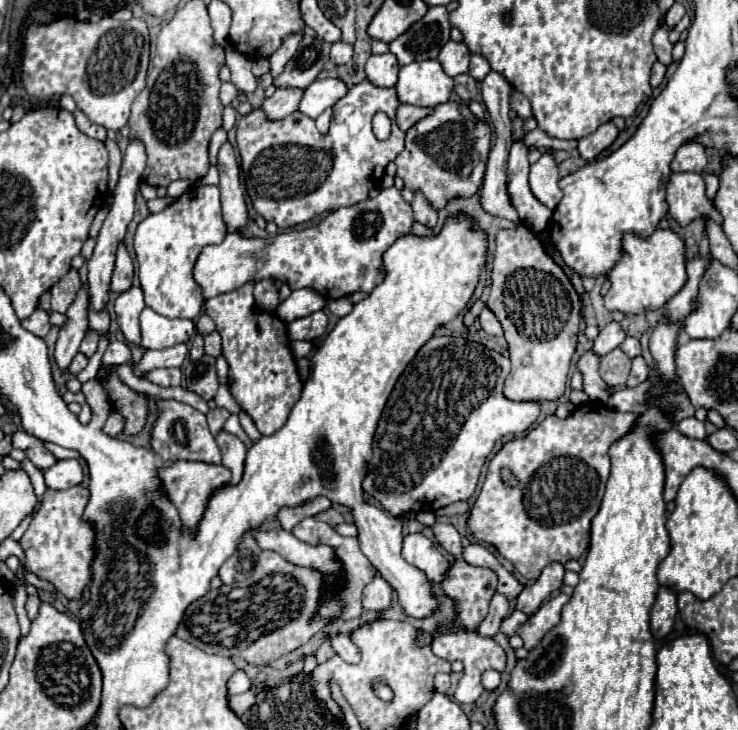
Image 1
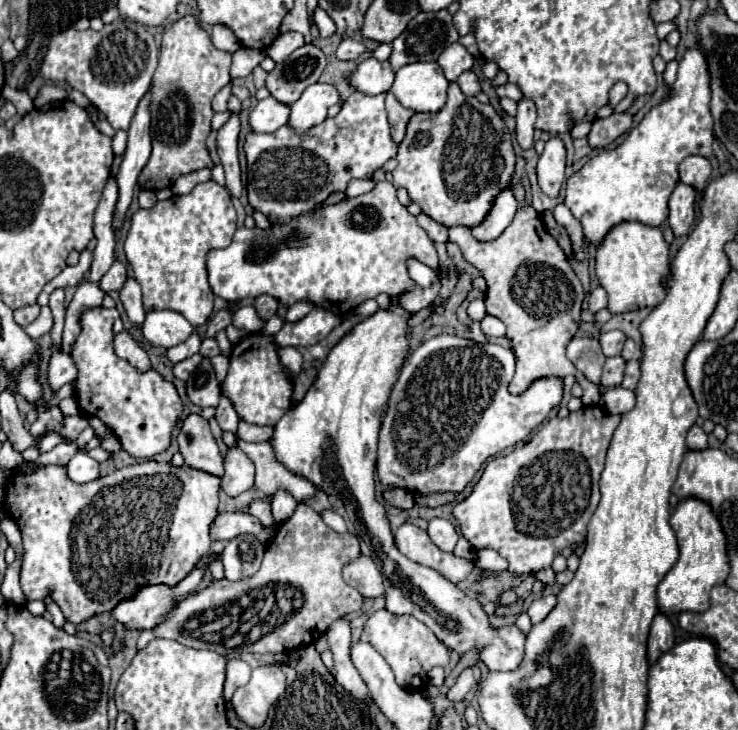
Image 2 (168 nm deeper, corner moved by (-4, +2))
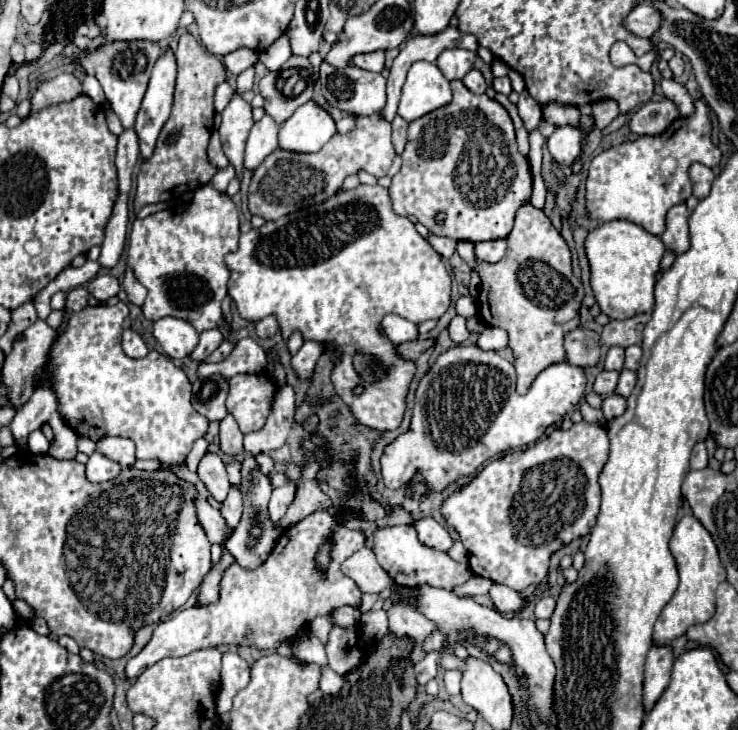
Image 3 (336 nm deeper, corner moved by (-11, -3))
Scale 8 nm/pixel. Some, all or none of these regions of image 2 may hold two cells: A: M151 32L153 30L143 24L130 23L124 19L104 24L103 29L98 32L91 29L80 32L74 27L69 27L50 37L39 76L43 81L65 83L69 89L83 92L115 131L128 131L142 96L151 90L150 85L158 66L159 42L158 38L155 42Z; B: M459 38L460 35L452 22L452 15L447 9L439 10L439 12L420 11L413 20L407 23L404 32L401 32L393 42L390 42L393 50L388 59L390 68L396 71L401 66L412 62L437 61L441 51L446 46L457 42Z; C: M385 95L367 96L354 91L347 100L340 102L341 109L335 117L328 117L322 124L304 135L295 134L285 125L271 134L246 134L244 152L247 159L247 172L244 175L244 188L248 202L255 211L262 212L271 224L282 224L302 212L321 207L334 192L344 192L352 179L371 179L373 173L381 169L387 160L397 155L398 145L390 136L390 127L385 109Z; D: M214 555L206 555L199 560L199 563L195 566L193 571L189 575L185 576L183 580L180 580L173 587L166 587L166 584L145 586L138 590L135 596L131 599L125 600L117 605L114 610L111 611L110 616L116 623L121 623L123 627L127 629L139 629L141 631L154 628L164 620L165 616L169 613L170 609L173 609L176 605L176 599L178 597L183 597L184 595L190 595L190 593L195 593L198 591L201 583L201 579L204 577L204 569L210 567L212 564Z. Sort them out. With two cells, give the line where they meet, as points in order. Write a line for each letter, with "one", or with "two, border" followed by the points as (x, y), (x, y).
A: one
B: one
C: one
D: one

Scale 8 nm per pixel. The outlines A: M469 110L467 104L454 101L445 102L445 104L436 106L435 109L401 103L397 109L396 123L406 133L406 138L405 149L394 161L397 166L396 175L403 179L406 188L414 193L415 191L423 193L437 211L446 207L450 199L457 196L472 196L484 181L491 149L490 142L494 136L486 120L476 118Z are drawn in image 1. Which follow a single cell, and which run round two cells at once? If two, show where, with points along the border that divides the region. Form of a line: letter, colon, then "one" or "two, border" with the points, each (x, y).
A: two, border (434, 110), (419, 119), (406, 133)

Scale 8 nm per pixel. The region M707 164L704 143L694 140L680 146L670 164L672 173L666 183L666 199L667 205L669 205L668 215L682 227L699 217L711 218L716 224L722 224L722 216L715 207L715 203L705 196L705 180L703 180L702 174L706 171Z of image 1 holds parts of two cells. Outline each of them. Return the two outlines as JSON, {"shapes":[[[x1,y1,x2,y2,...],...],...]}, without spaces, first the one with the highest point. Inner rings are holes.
{"shapes":[[[691,140,680,146,670,164,672,173,695,172,703,174,708,164,706,147,700,141]],[[695,172,671,173,666,183,668,215,685,227,696,218,711,218,722,224,713,200,707,198,703,175]]]}

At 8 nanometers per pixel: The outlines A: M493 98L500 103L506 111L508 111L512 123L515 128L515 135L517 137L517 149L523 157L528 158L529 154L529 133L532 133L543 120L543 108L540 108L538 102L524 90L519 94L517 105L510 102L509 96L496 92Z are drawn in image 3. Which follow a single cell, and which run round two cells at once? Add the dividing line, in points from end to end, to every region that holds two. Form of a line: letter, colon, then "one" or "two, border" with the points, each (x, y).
A: two, border (517, 105), (519, 117), (528, 134)

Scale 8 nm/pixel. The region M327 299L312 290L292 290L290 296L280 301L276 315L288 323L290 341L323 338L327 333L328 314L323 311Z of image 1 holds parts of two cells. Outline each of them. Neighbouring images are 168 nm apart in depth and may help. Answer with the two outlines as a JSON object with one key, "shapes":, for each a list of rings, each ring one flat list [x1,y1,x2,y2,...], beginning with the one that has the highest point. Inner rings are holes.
{"shapes":[[[311,288,292,290,290,296,278,304,276,315,285,323,294,322,322,310,326,306,326,302,328,301,322,294]],[[323,309,313,312,305,318,299,318,288,323,288,335,290,341,310,340,323,338,327,333,328,314]]]}

